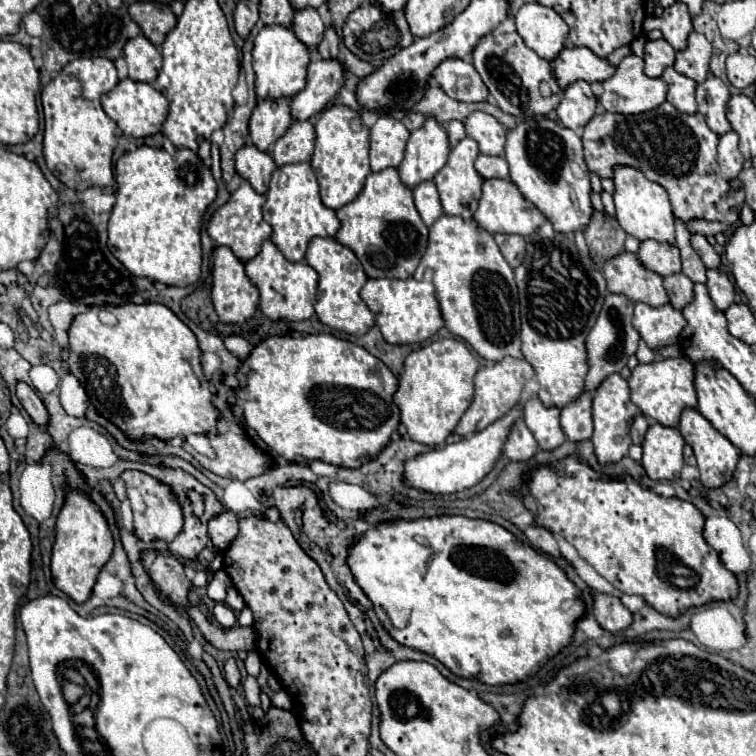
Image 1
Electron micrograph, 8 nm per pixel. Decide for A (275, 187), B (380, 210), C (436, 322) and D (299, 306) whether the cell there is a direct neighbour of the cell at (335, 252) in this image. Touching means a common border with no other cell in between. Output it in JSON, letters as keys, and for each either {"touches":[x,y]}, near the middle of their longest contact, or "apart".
{"A":{"touches":[311,239]},"B":{"touches":[353,254]},"C":{"touches":[366,304]},"D":{"touches":[317,283]}}

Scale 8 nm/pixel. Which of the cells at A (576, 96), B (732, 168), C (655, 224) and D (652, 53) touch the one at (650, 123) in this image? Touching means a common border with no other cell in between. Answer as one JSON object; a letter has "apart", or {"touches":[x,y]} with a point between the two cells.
{"A":{"touches":[591,119]},"B":{"touches":[718,164]},"C":{"touches":[648,180]},"D":"apart"}

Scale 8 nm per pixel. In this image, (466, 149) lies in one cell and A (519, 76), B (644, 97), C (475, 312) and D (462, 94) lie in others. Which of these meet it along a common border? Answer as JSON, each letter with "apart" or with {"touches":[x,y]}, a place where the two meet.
{"A":"apart","B":"apart","C":{"touches":[458,215]},"D":"apart"}

